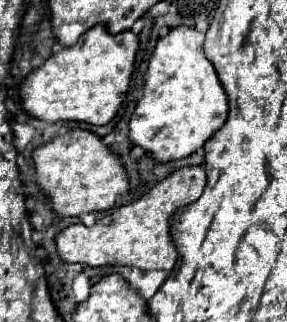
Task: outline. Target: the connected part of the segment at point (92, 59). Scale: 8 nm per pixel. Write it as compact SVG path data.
M93 26L71 48L49 56L37 70L33 70L21 84L21 102L29 116L43 122L87 122L103 126L113 120L121 102L125 100L139 38L127 30L117 36L109 34L105 26Z

